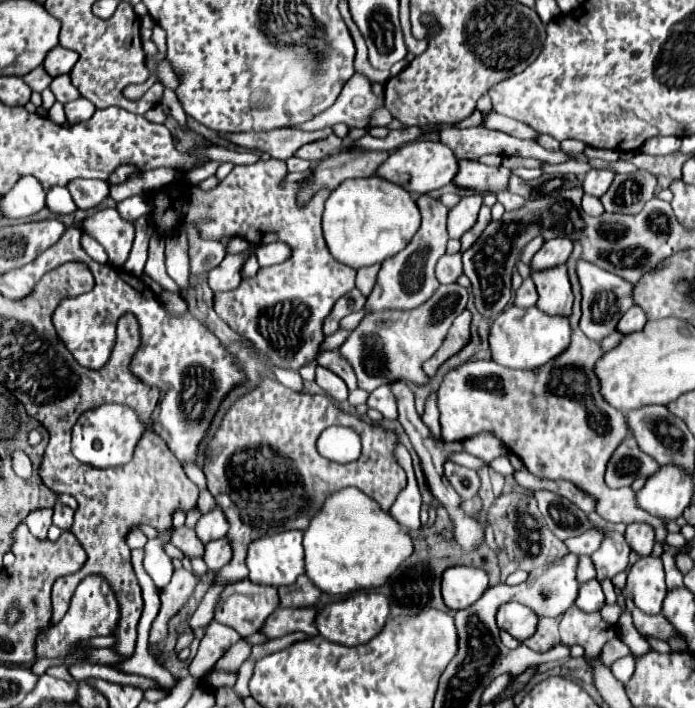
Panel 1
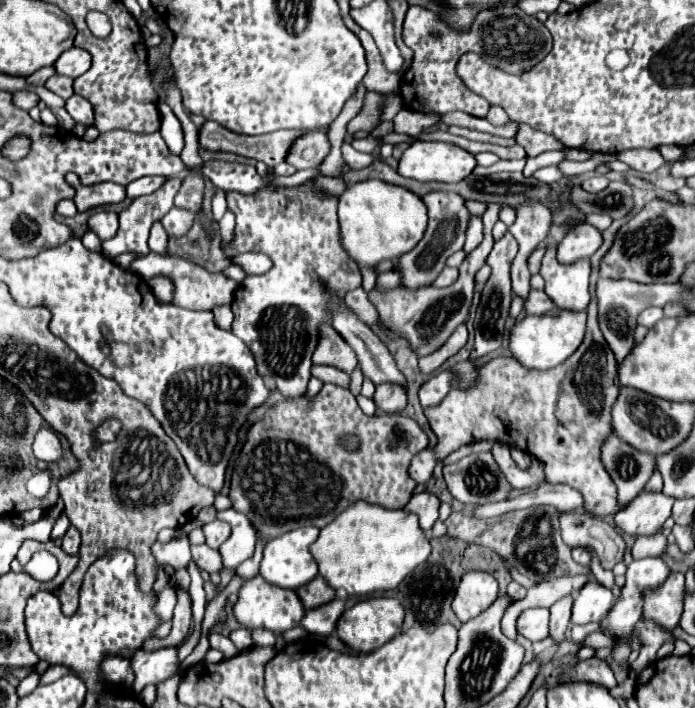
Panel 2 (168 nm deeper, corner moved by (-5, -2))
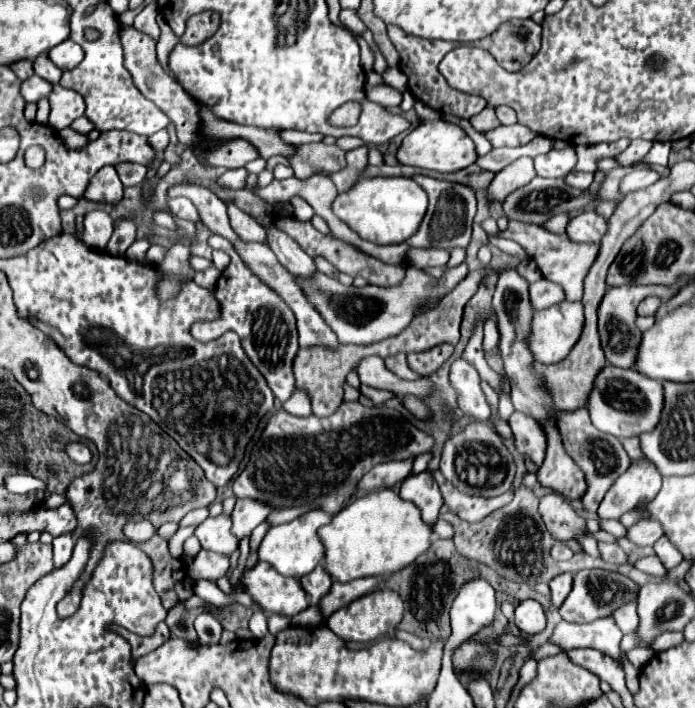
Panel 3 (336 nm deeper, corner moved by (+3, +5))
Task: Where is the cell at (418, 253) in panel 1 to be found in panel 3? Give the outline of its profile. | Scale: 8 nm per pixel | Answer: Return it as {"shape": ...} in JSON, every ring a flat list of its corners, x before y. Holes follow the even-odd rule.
{"shape":[[416,175,412,177,428,195,428,211,418,227,418,231,406,241,410,247,420,249,454,249,454,247,466,247,470,243,472,235,472,221,476,215,476,197,472,189,456,183,438,181,432,177]]}

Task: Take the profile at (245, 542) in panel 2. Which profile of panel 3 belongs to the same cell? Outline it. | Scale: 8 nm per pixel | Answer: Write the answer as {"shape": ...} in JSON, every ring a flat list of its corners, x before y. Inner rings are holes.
{"shape":[[238,499,232,511,232,533,238,541,248,537,252,529,256,529,262,521,266,521,270,509,268,505,260,505,260,501,252,499]]}

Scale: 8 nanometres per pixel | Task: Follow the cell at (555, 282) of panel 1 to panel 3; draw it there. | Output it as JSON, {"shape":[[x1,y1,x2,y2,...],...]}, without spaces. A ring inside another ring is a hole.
{"shape":[[510,221,508,229,502,233,502,237,516,241,536,261,542,277,564,289,568,301,582,299,582,281,584,281,592,261,596,259,596,253,598,253,596,243,576,243,576,241,570,241,566,235,556,235,556,233,542,229,540,225,532,225,532,223,524,223,524,221]]}

